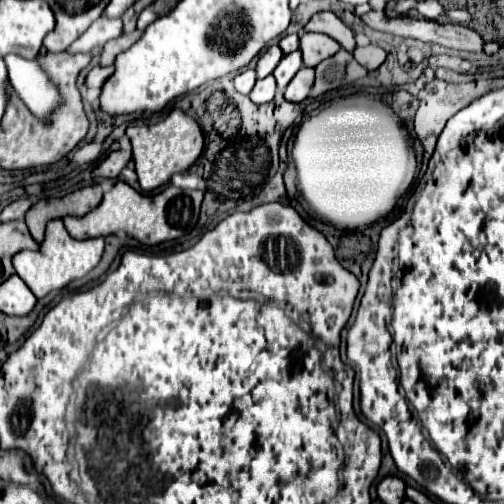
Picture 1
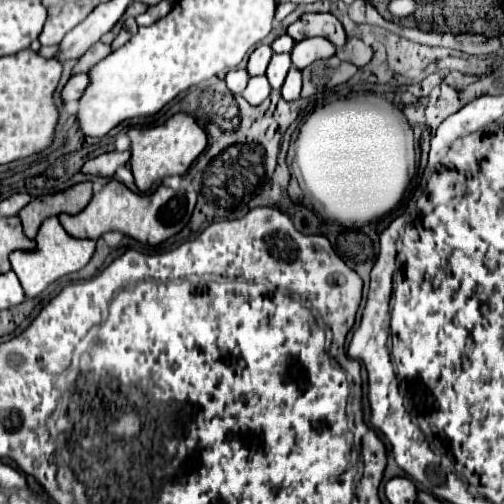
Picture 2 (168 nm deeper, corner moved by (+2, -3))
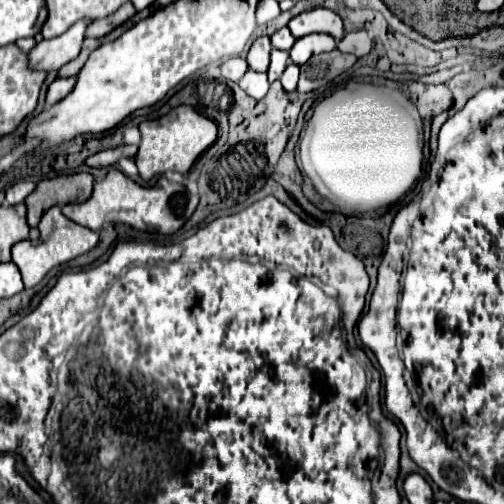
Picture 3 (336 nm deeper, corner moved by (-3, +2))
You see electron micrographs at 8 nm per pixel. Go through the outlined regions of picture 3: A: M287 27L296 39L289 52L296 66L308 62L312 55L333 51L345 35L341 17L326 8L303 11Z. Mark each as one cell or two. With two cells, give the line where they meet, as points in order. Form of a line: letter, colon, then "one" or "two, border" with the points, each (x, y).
A: two, border (296, 39), (310, 33), (321, 32), (329, 35), (336, 42)

